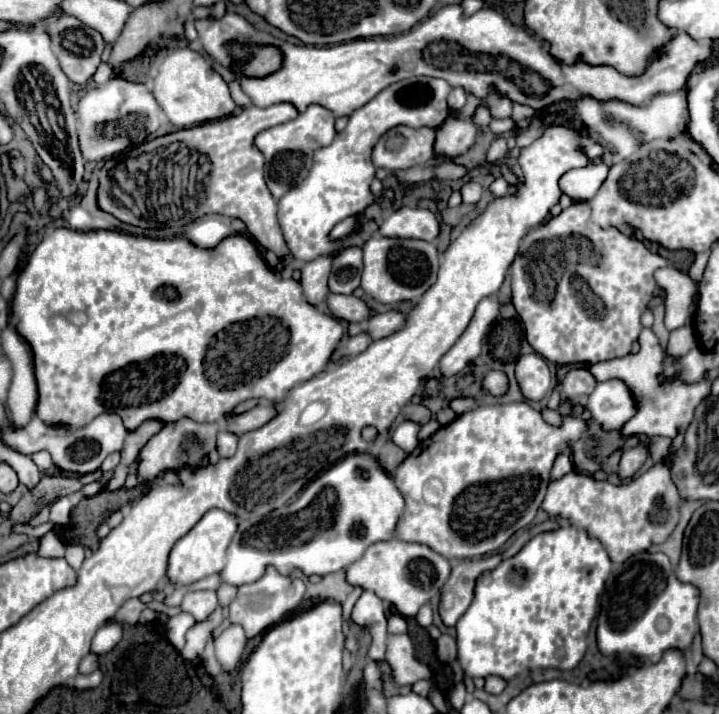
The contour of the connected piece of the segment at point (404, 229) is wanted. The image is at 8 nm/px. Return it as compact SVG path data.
M400 206L382 218L378 232L390 238L420 238L430 242L438 236L438 220L426 208Z

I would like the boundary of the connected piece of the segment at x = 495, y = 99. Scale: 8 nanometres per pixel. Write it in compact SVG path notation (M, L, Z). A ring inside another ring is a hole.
M490 92L490 96L486 98L486 104L488 104L490 114L494 118L506 118L512 112L512 102L506 100L506 98L502 98L502 96L498 96L496 92Z

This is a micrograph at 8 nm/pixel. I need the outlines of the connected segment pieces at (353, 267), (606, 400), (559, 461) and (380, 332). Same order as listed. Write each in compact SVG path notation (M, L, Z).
M350 246L342 250L334 262L328 280L328 288L334 294L352 294L360 286L362 274L362 250L358 246Z
M606 380L596 384L586 408L604 430L620 430L622 424L636 412L634 400L622 380Z
M564 452L564 454L560 454L560 458L556 458L550 476L552 476L552 478L562 478L562 476L568 474L570 470L572 470L572 458L570 458L568 452Z
M390 310L390 312L384 312L384 314L374 314L368 320L366 332L374 340L380 340L380 338L386 338L386 336L392 336L396 330L402 330L404 322L406 322L406 314L400 314L396 310Z

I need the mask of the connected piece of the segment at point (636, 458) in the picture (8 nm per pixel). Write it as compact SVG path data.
M640 444L640 446L632 448L632 450L622 452L622 458L620 458L620 464L618 464L618 476L620 476L622 480L632 478L634 472L644 464L646 456L648 456L646 444Z

